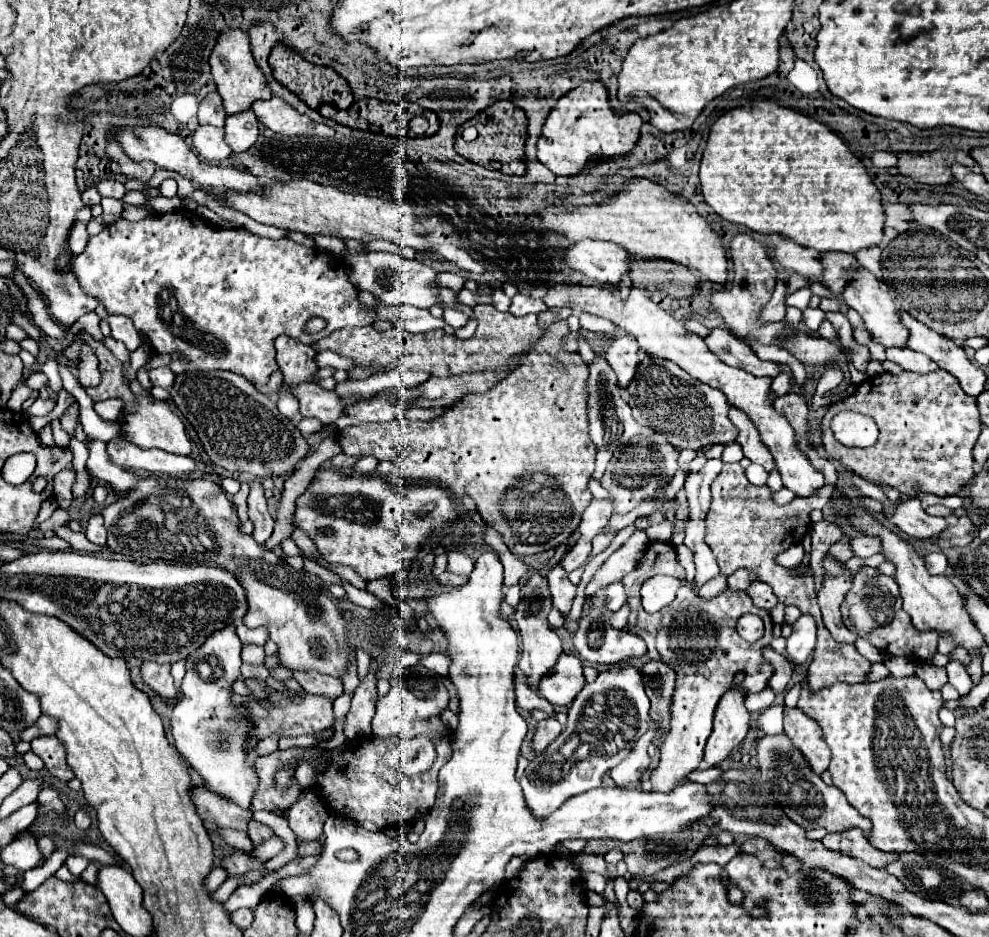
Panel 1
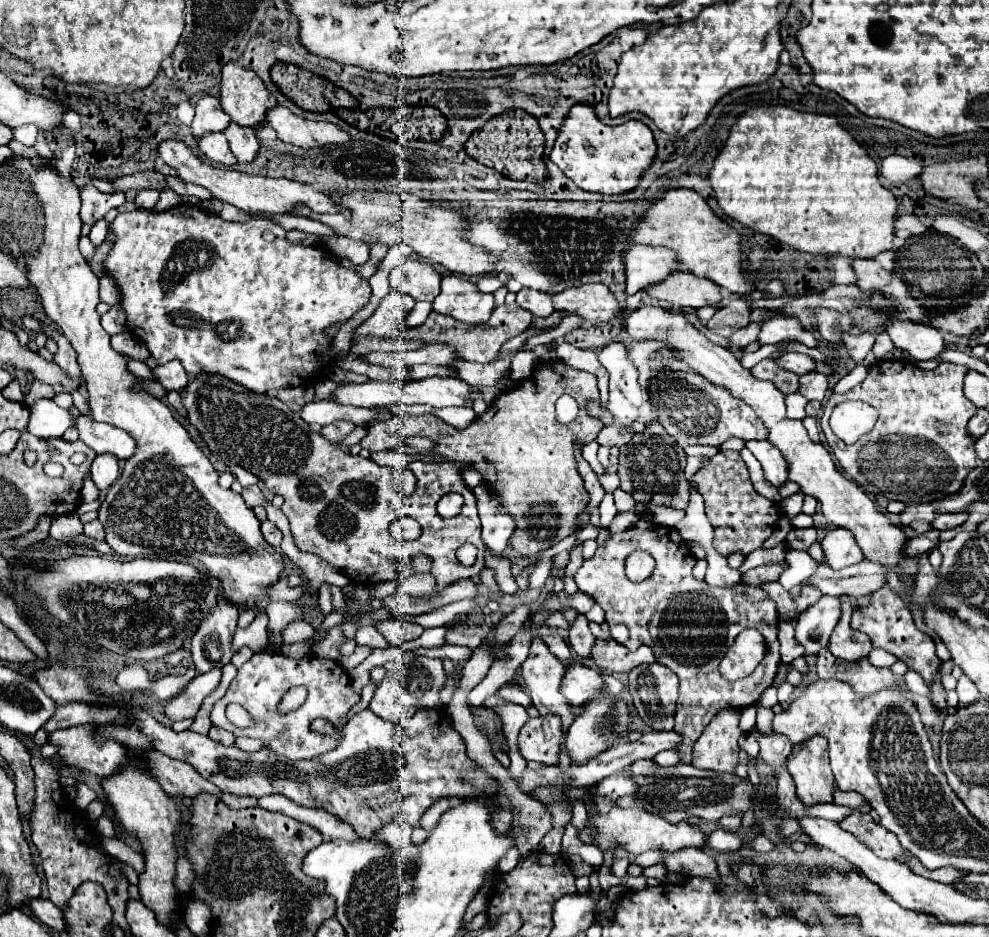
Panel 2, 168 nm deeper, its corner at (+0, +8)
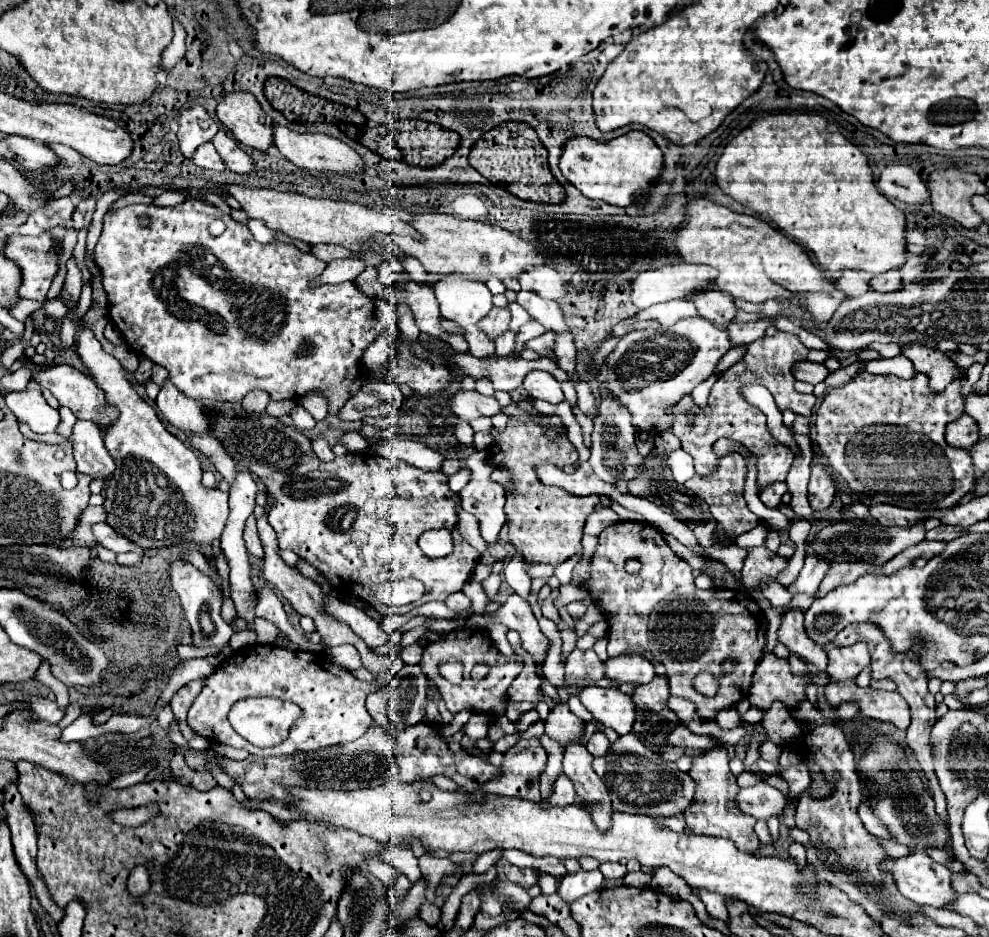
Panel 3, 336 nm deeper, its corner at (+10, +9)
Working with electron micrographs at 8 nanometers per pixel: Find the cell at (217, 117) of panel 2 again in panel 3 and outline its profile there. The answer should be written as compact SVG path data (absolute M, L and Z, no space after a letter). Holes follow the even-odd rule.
M194 106L190 110L184 110L180 114L180 130L178 130L178 142L180 142L180 152L184 158L192 158L196 148L200 144L210 142L214 134L220 130L218 124L208 116L208 112L202 106Z

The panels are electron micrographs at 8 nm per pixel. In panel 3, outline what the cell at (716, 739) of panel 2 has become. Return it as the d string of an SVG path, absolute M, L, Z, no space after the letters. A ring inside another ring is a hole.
M716 746L716 750L706 750L706 754L694 756L692 760L694 764L692 764L690 776L696 782L696 792L692 798L694 804L690 804L682 814L686 828L694 834L728 838L742 852L756 852L760 848L760 840L754 832L756 820L748 818L748 814L740 814L740 810L736 810L736 804L732 802L738 786L736 786L734 774L728 768L728 750L724 746Z

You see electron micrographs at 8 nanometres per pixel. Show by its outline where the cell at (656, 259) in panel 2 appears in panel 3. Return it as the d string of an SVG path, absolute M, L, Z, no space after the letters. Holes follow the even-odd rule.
M664 264L658 270L638 274L632 282L632 294L630 300L638 310L650 308L660 302L668 300L690 300L694 294L710 290L710 286L716 282L718 270L712 270L710 266L698 266L698 264Z

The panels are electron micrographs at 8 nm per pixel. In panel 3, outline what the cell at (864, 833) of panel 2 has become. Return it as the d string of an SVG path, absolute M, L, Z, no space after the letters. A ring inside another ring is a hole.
M924 852L906 858L890 858L884 862L884 870L896 878L898 890L918 904L942 908L952 904L958 896L950 886L952 872L936 864Z

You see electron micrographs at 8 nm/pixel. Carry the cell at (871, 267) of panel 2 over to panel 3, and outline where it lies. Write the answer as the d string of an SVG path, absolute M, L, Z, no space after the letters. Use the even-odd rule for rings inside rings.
M890 270L872 278L872 288L876 292L894 292L902 290L902 274L898 270Z

